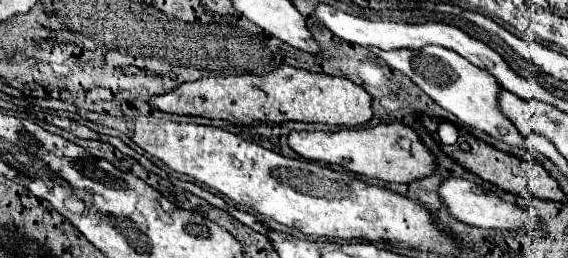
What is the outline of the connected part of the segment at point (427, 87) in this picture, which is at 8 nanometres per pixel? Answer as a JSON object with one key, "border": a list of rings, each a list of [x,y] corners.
{"border":[[[427,45],[419,51],[415,49],[393,49],[393,51],[379,51],[377,47],[367,47],[371,53],[381,57],[391,69],[397,69],[405,73],[419,89],[423,89],[439,107],[453,113],[461,123],[467,127],[475,127],[485,131],[487,135],[505,141],[513,147],[525,147],[525,139],[519,135],[519,131],[499,113],[497,109],[497,93],[499,83],[493,79],[491,73],[471,65],[467,59],[463,59],[459,53],[439,47],[439,45]]]}

